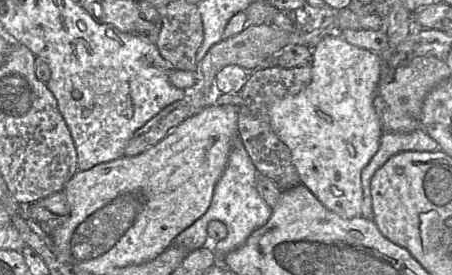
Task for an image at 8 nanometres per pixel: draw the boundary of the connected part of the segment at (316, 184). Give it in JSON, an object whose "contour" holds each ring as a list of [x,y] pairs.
{"contour":[[[339,32],[322,38],[312,49],[312,79],[297,95],[274,102],[269,109],[270,124],[290,149],[300,183],[330,211],[342,218],[361,216],[363,190],[361,172],[378,151],[384,133],[374,107],[380,79],[381,60],[374,52],[348,43]]]}

